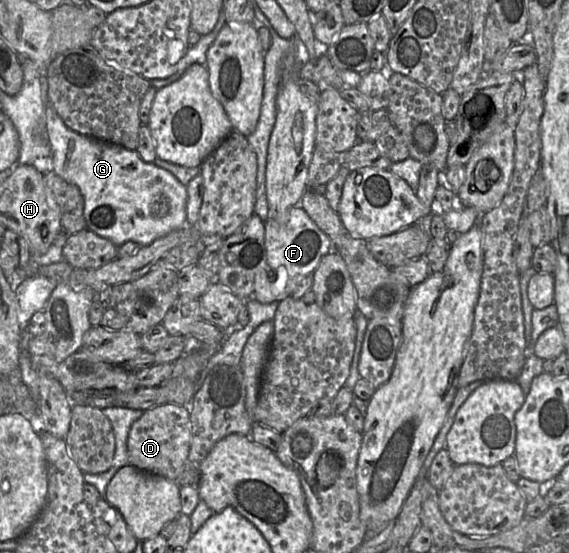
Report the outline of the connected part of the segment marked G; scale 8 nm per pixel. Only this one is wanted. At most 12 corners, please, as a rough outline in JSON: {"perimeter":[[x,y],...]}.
{"perimeter":[[48,99],[53,171],[87,229],[147,246],[187,225],[187,186],[72,131]]}

